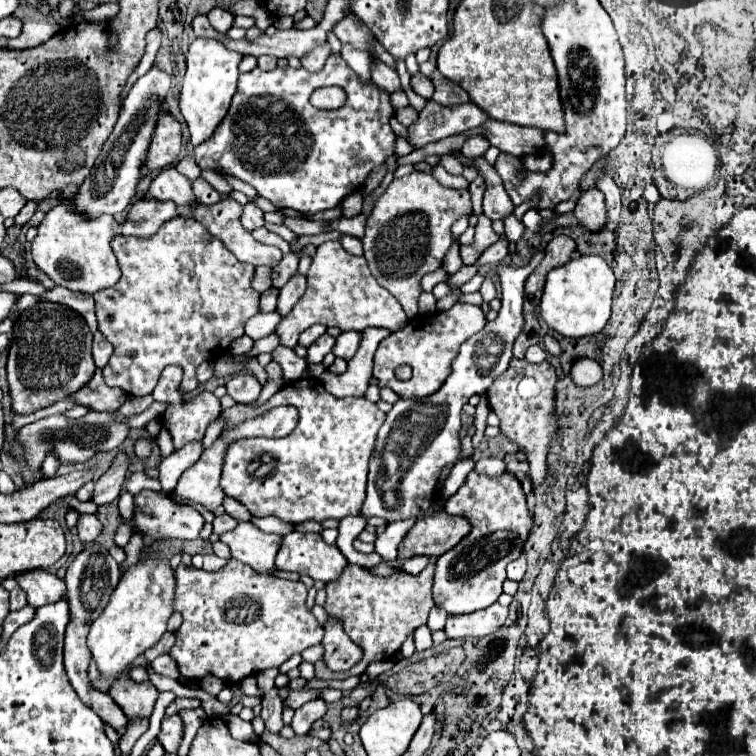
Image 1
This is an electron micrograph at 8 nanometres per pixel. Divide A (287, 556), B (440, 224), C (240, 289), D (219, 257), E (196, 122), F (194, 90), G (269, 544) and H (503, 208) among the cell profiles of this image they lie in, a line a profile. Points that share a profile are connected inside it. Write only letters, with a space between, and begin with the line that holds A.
A
B
C D
E F
G
H

